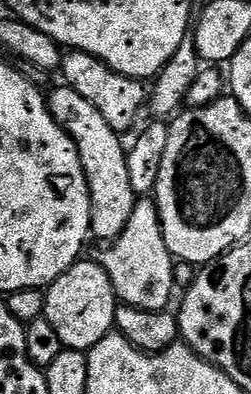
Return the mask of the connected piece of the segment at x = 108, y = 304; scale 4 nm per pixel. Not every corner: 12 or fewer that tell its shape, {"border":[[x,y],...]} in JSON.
{"border":[[81,258],[44,292],[43,319],[87,353],[113,331],[118,297]]}

